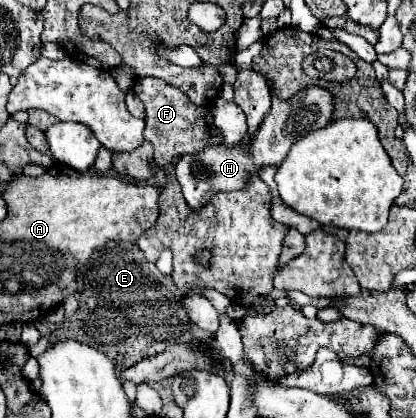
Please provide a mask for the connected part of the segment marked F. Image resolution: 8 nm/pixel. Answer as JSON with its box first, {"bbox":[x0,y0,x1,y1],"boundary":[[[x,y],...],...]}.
{"bbox":[134,78,224,166],"boundary":[[[138,78],[134,84],[134,92],[140,96],[146,108],[144,140],[152,144],[154,160],[158,166],[170,166],[176,158],[188,152],[194,154],[204,150],[206,146],[224,142],[222,132],[214,126],[214,116],[210,108],[192,104],[182,90],[172,88],[168,82],[158,78]]]}

